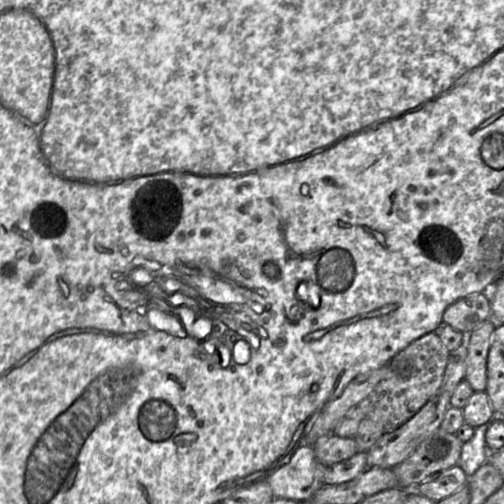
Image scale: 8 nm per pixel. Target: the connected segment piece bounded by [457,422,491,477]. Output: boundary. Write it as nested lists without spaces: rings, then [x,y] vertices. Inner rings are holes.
[[[487,422],[475,428],[473,437],[464,442],[458,466],[464,471],[467,477],[474,474],[480,466],[488,461],[489,451],[485,443],[485,433],[491,422]]]

